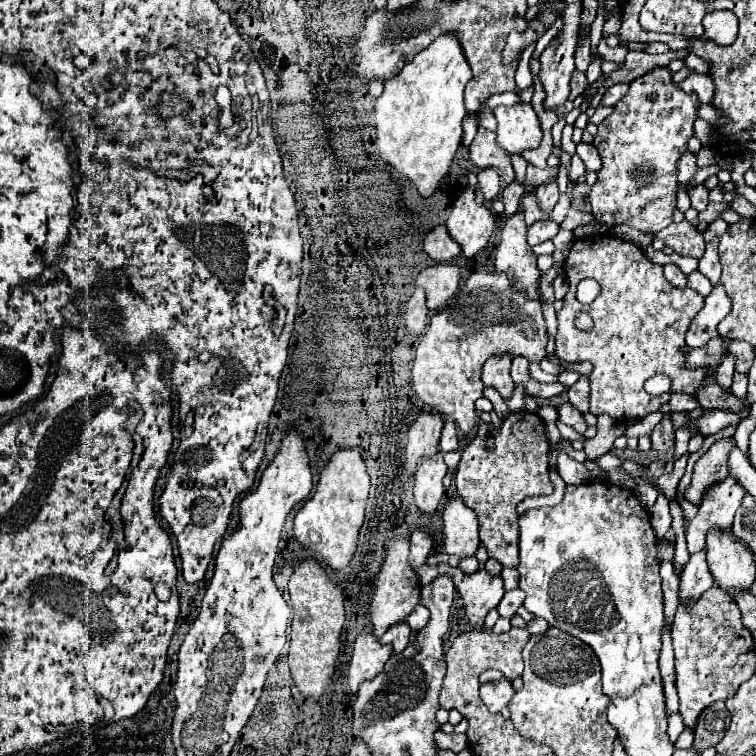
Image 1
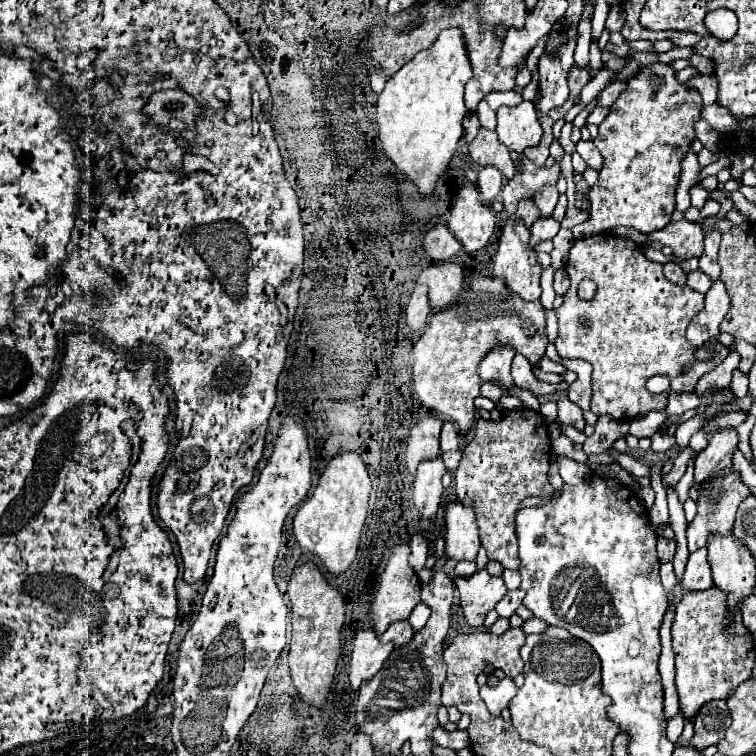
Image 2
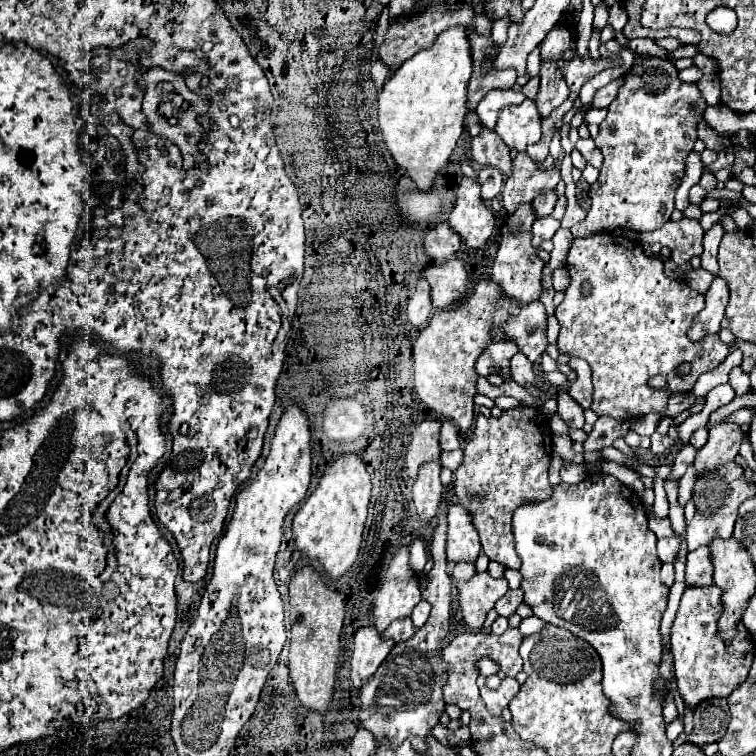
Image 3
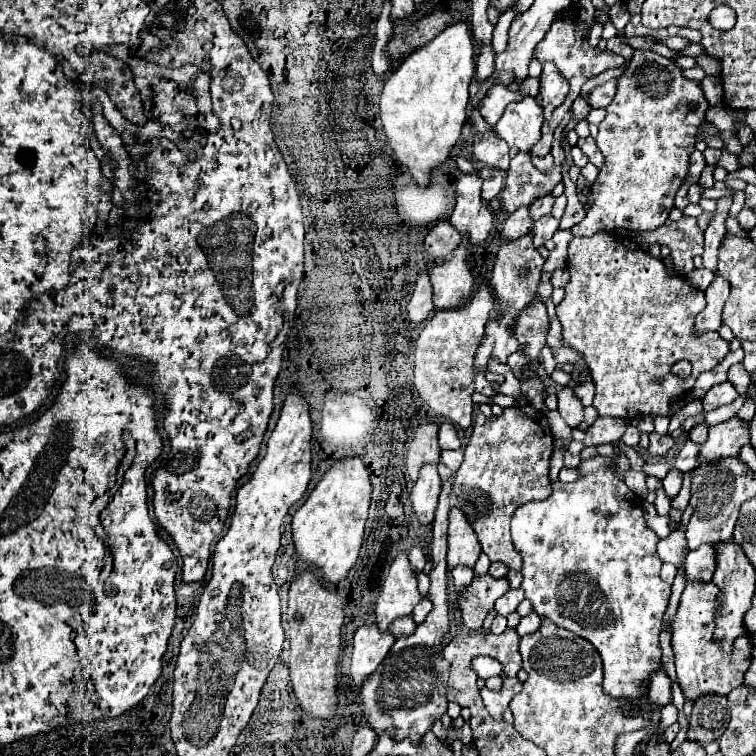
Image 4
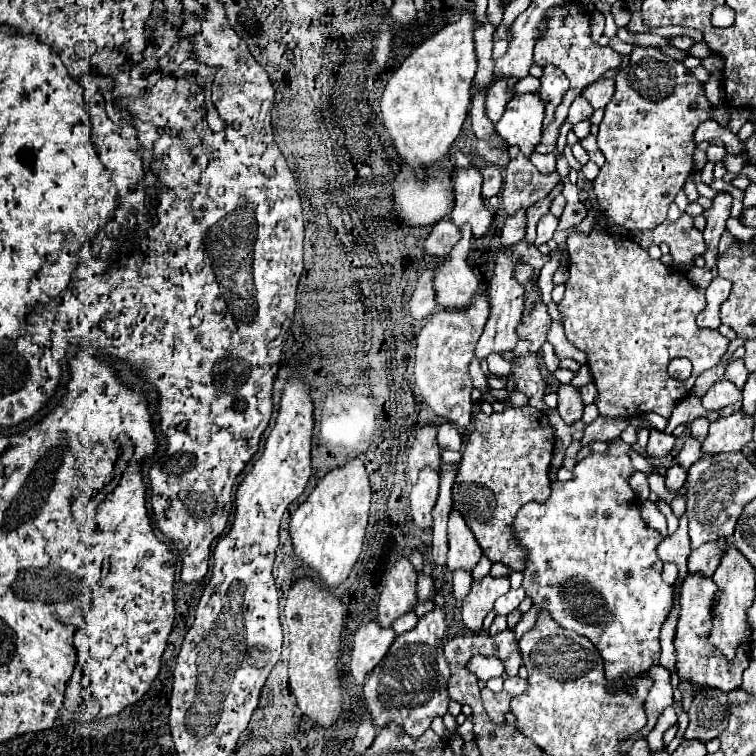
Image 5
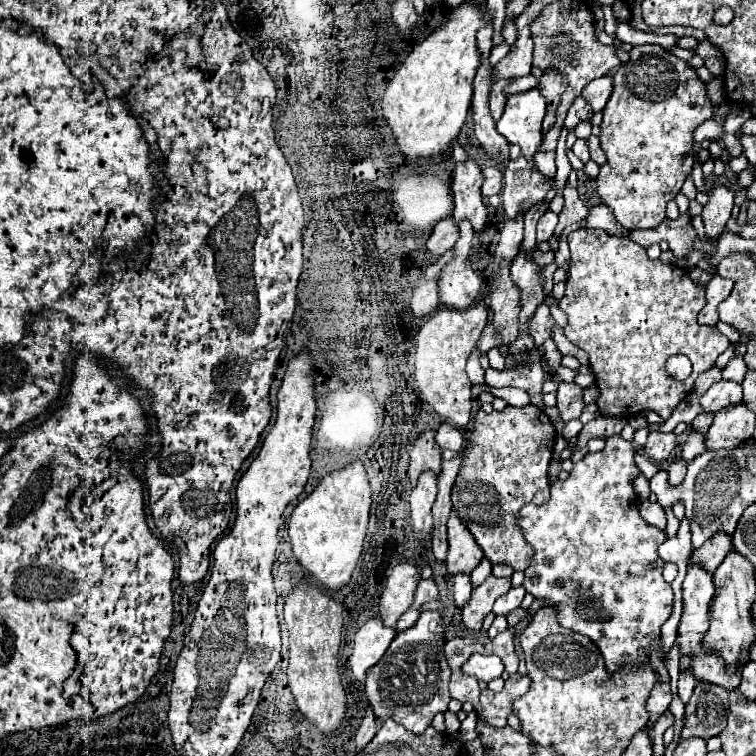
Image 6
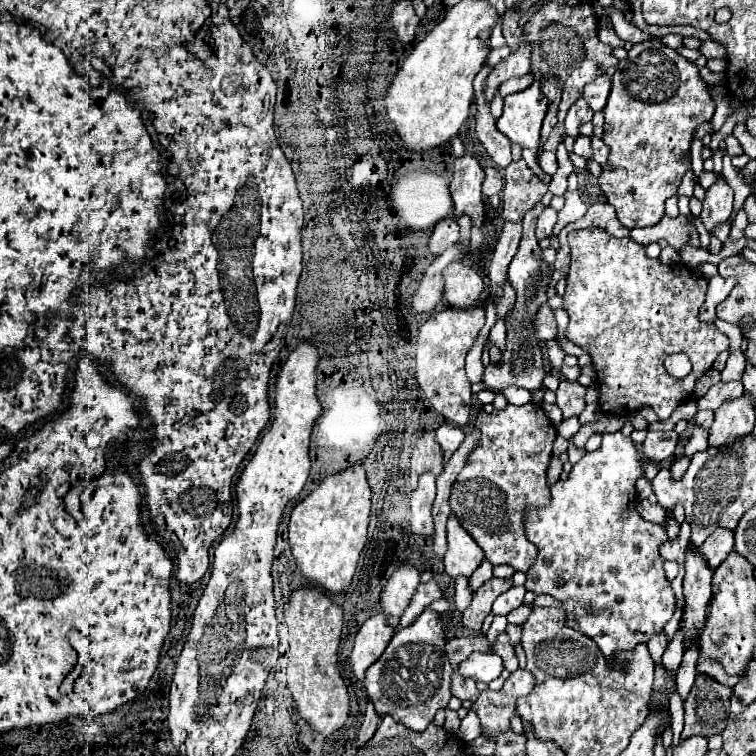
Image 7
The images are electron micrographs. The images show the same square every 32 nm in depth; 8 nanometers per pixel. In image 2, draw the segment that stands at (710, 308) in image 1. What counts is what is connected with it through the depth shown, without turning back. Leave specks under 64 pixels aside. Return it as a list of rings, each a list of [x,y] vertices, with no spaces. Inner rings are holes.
[[[716,280],[706,294],[704,310],[692,318],[692,322],[686,330],[686,340],[694,348],[698,348],[698,346],[706,344],[710,338],[718,336],[720,334],[718,326],[724,320],[728,310],[730,310],[730,298],[726,294],[726,286],[722,284],[722,280]]]

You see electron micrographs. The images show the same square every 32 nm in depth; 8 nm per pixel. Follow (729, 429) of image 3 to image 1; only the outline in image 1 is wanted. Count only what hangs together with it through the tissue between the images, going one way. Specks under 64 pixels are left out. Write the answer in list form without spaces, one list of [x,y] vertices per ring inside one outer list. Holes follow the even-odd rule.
[[[734,438],[716,440],[716,444],[696,462],[692,472],[692,482],[684,490],[684,498],[688,502],[692,502],[694,506],[700,506],[706,490],[710,490],[710,486],[722,482],[728,476],[726,456],[734,444],[736,444]]]

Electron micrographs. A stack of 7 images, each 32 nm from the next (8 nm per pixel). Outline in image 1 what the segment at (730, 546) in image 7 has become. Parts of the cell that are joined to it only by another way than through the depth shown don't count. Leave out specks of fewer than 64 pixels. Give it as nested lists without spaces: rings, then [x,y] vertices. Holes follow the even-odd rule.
[[[698,552],[690,556],[682,576],[680,576],[680,604],[690,608],[690,604],[700,598],[706,590],[714,586],[714,578],[706,564],[706,552]]]

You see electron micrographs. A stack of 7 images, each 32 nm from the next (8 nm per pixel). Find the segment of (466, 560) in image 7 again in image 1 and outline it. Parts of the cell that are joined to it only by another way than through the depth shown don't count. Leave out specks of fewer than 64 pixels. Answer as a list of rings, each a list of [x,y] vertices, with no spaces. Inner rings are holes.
[[[450,498],[444,504],[442,522],[444,522],[444,528],[442,528],[444,552],[456,554],[460,558],[474,556],[480,544],[478,520],[474,510],[470,510],[462,500]]]

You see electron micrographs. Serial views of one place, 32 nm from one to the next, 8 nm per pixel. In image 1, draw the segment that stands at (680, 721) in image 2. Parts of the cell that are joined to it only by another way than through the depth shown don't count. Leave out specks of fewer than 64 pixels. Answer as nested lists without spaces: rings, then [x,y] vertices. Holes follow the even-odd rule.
[[[676,712],[676,714],[672,714],[670,720],[668,720],[668,736],[670,736],[672,742],[676,742],[676,738],[678,738],[682,732],[684,732],[684,724],[682,724],[680,714]]]

